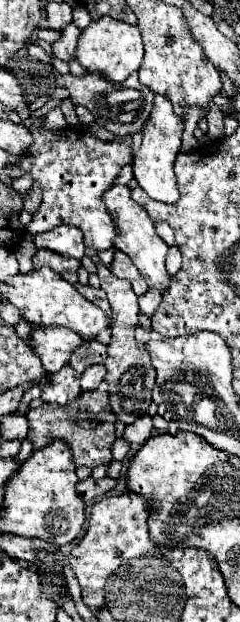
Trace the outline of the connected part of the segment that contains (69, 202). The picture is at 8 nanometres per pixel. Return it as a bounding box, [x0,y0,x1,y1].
[19,119,131,251]

